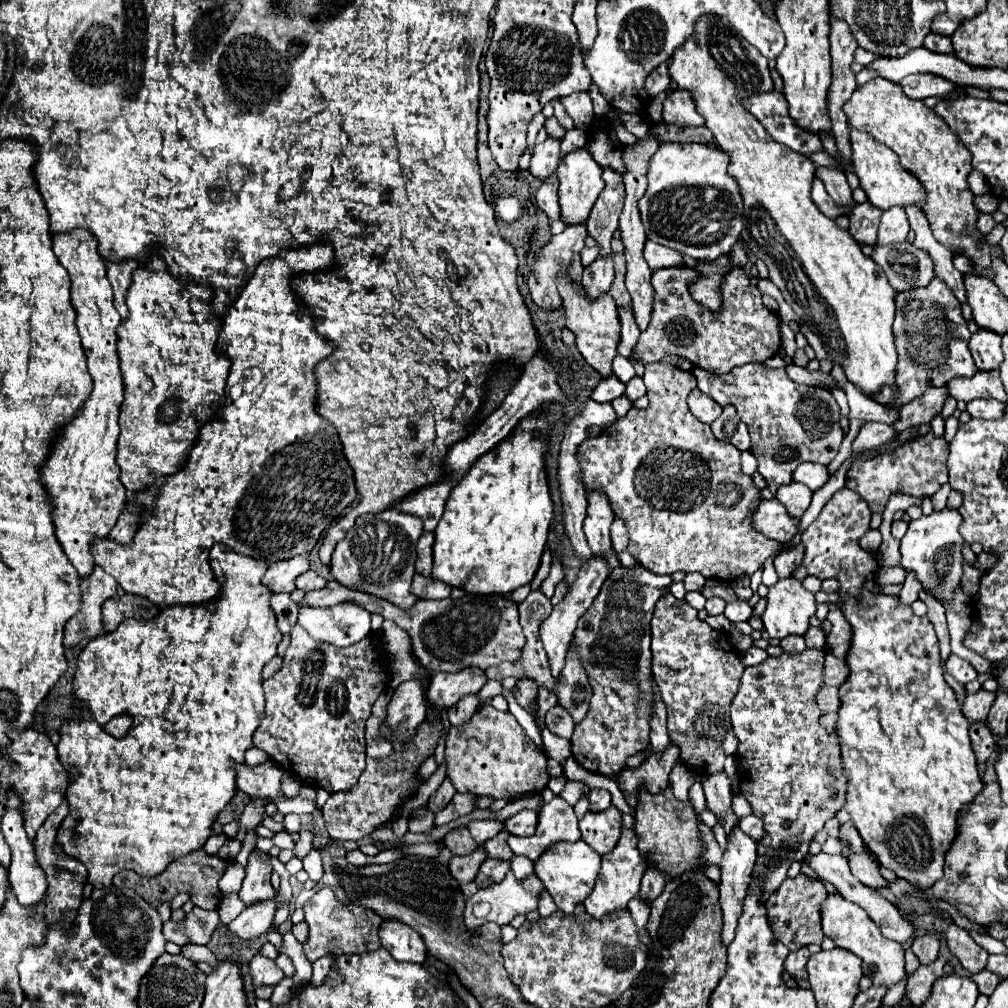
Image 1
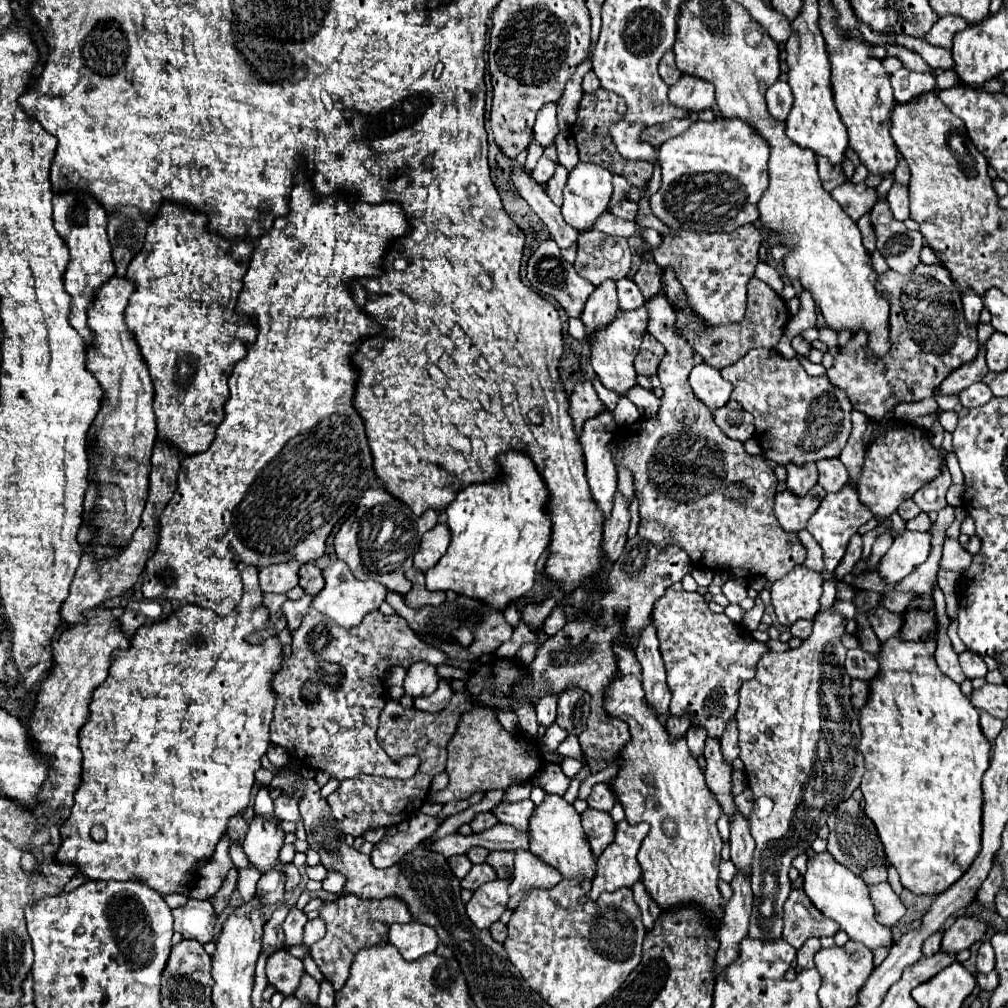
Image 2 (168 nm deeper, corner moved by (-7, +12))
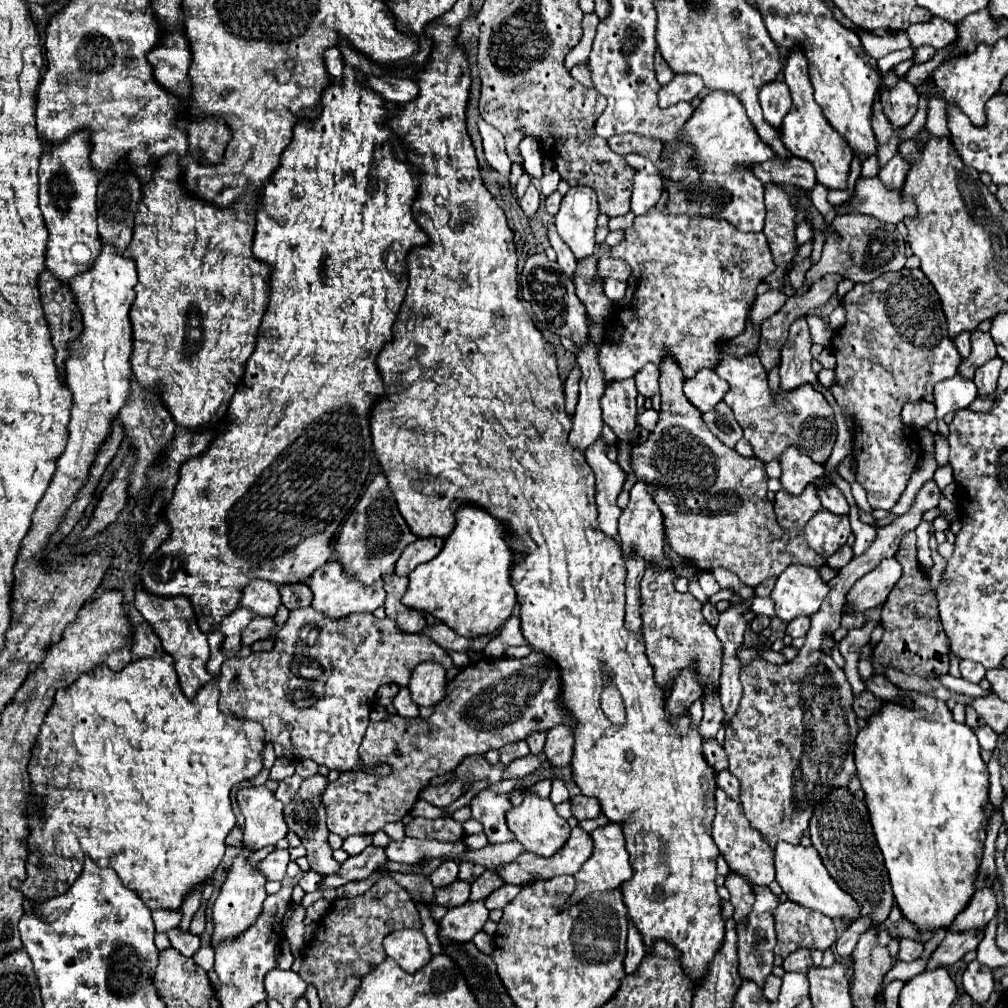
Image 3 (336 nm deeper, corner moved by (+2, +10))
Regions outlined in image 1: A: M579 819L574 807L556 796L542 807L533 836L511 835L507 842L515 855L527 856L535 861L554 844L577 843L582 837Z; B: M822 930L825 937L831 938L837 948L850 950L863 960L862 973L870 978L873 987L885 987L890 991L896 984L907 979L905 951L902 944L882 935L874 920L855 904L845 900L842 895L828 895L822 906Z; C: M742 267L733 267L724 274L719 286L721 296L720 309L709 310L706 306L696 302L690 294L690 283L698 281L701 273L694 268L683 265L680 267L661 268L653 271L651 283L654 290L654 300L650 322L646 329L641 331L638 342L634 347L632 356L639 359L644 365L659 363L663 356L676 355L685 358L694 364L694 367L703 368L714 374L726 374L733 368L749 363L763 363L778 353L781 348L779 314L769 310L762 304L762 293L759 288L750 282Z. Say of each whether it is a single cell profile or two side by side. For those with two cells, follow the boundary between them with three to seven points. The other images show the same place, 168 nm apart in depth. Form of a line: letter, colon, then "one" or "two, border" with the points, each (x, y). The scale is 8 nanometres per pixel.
A: one
B: one
C: one

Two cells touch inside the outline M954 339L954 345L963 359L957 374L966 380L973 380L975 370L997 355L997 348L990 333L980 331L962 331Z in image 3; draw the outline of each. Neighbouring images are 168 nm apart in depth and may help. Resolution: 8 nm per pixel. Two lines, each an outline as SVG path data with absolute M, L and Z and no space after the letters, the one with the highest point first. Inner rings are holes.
M979 329L972 331L970 345L970 355L963 359L957 372L959 377L966 380L973 380L975 370L997 355L997 348L990 333Z
M964 330L962 331L959 336L954 337L954 345L956 345L956 348L958 352L960 352L960 355L962 359L968 358L971 351L971 345L970 345L970 336L972 334L972 331Z

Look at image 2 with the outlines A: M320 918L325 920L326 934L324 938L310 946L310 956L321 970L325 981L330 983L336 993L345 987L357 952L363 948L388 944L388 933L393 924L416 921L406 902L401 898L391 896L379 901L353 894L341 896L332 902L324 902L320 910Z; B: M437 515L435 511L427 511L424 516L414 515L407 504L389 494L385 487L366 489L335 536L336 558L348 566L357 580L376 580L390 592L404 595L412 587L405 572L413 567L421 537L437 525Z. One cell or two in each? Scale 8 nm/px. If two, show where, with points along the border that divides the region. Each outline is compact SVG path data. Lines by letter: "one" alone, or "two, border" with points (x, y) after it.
A: one
B: one

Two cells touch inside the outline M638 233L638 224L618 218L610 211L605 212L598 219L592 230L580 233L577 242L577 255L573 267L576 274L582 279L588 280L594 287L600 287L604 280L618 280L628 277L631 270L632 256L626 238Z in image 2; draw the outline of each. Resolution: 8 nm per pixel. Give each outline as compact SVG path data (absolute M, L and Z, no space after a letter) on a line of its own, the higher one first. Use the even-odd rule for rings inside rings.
M608 211L604 215L601 215L595 226L593 226L594 229L600 230L610 236L629 238L629 236L631 237L633 234L638 233L638 224L618 218Z
M600 230L580 233L577 255L573 267L576 274L588 280L594 287L600 287L604 280L618 280L628 277L632 256L626 238L610 236Z

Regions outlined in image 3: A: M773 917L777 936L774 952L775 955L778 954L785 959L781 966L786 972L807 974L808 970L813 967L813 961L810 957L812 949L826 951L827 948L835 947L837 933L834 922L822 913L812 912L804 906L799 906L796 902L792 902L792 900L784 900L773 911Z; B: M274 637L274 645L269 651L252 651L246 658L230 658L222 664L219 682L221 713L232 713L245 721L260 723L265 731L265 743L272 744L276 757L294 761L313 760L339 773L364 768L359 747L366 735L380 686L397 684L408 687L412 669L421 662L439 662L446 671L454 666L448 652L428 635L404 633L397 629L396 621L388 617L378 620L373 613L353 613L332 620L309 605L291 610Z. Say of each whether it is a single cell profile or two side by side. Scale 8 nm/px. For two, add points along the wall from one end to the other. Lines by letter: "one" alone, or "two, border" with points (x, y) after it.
A: two, border (810, 951), (807, 948), (799, 947), (785, 959)
B: one

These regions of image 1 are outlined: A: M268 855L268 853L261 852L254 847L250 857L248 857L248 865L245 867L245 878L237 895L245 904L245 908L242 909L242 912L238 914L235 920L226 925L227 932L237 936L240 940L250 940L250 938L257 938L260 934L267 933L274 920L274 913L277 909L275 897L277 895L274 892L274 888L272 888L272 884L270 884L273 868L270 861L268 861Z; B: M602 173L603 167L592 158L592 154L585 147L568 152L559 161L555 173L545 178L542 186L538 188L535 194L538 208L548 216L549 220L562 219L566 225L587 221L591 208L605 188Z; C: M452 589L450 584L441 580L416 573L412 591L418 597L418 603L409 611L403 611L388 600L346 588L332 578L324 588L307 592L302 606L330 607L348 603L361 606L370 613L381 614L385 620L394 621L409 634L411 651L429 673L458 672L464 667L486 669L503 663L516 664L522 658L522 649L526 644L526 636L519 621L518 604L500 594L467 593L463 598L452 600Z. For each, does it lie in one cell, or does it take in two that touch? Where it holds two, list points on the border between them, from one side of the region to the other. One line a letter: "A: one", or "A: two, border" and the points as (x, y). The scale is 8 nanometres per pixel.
A: two, border (274, 898), (272, 897), (245, 907)
B: two, border (556, 172), (557, 195), (561, 218)
C: two, border (449, 597), (433, 599), (418, 599)

